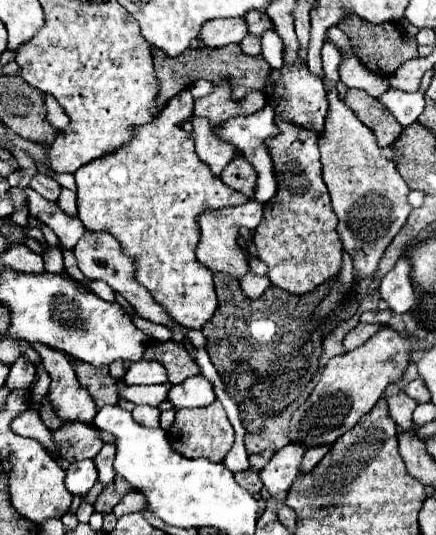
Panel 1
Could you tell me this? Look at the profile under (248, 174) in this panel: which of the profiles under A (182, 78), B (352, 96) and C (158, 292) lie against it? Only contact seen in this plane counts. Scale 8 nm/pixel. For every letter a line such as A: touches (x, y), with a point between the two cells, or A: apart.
A: apart
B: apart
C: touches (234, 189)

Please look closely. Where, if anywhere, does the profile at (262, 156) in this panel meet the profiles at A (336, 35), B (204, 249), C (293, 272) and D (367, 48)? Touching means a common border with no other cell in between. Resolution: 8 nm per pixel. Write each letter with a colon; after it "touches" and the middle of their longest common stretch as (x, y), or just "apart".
A: apart
B: touches (258, 201)
C: touches (272, 160)
D: apart

